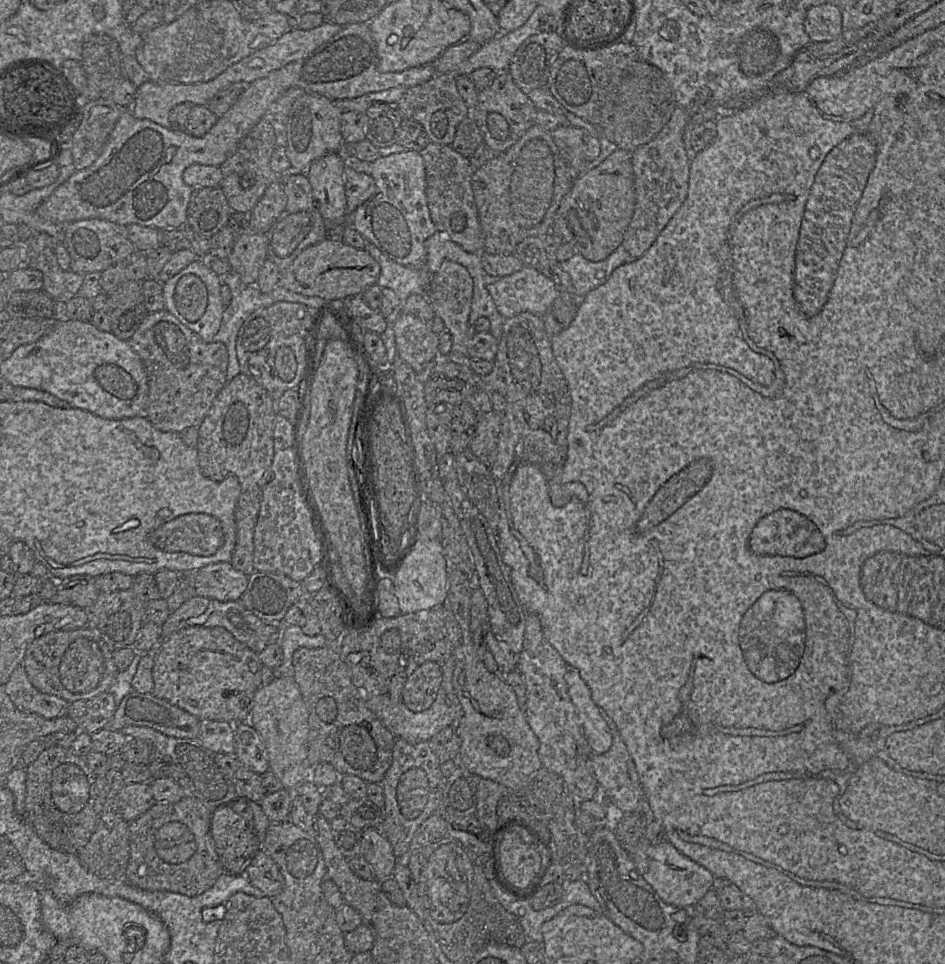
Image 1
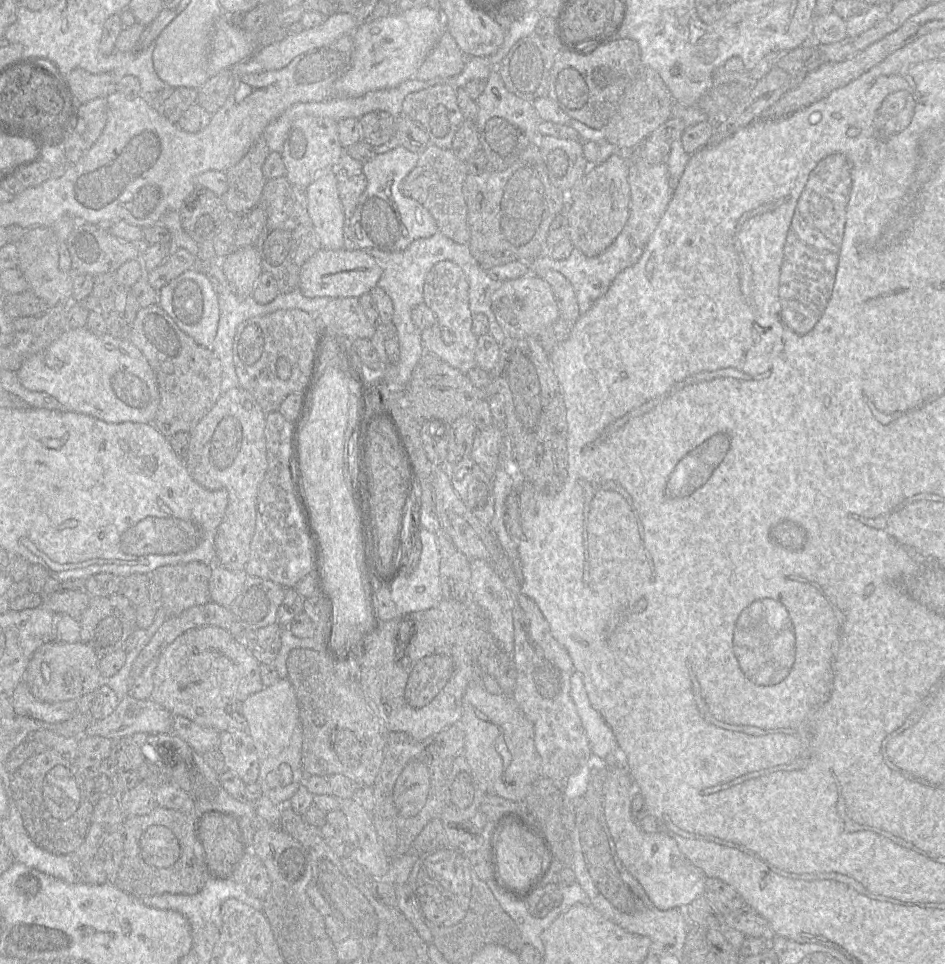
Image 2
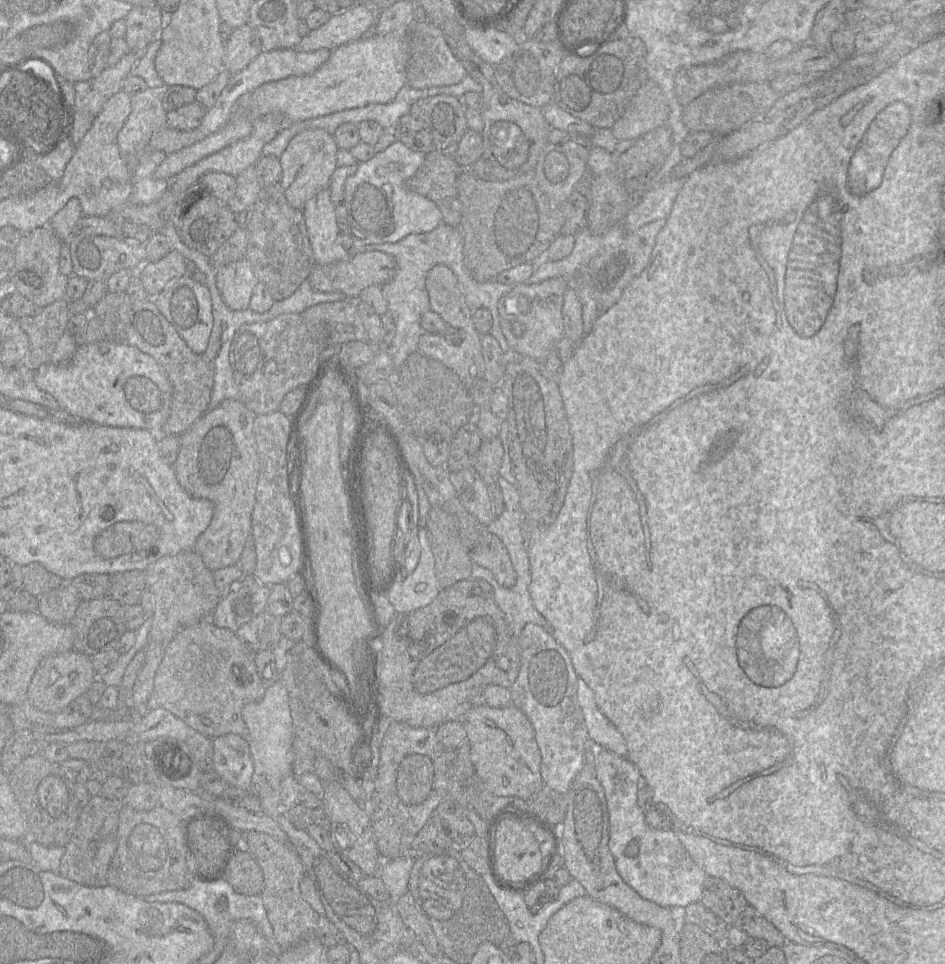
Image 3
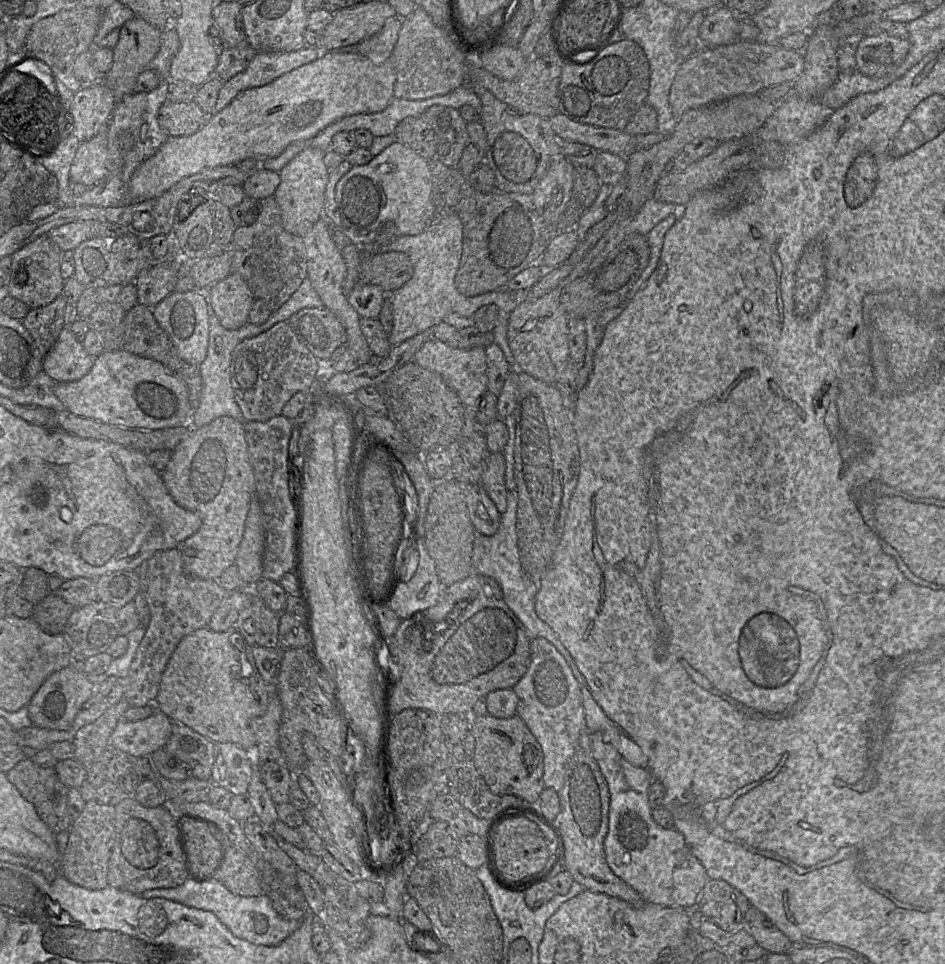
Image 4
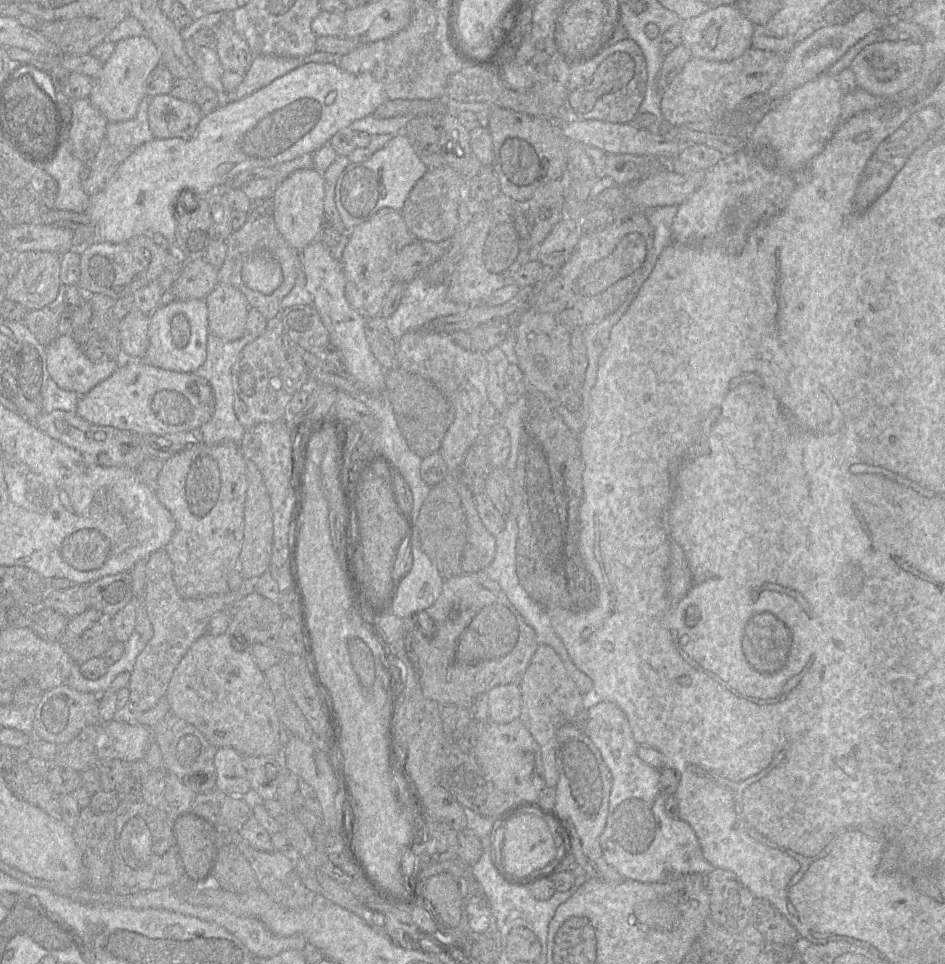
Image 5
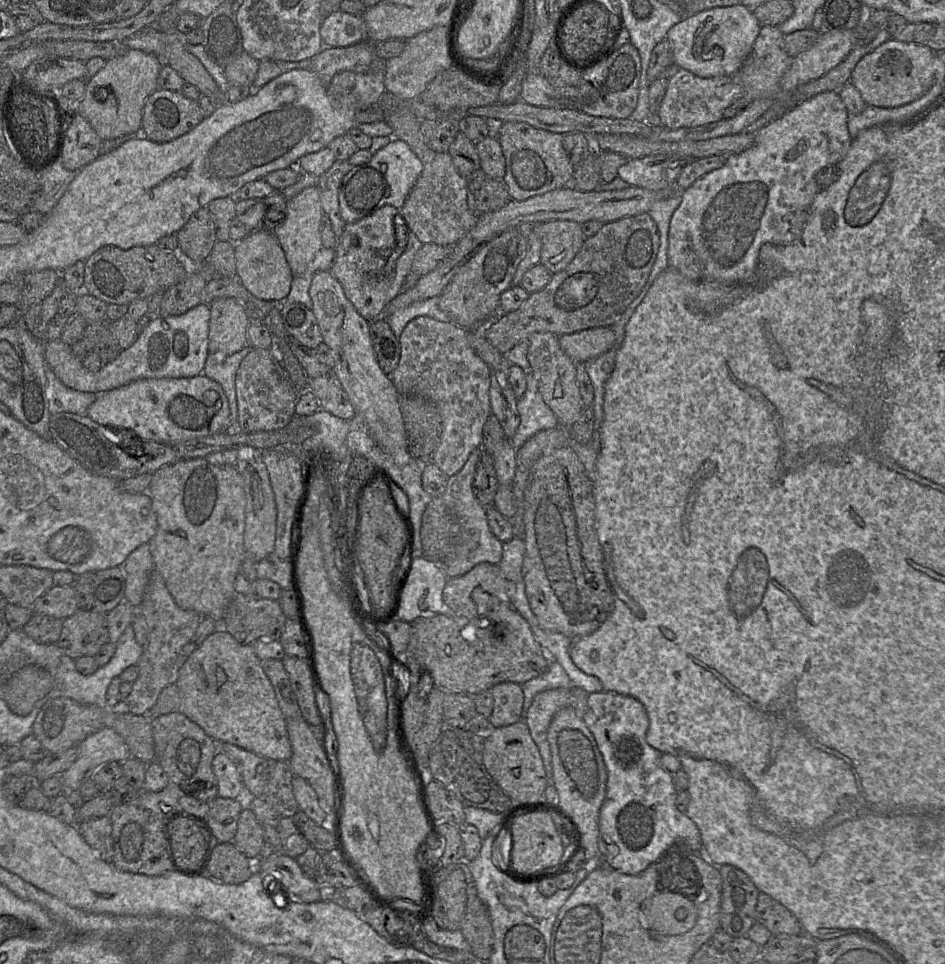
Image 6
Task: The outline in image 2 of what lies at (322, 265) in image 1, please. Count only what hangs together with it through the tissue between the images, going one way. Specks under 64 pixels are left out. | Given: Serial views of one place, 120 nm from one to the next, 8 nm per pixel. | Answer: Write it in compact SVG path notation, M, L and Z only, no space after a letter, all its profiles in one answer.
M320 249L302 266L299 289L308 298L359 298L363 294L369 293L378 285L382 272L382 268L376 262L375 258L361 249Z

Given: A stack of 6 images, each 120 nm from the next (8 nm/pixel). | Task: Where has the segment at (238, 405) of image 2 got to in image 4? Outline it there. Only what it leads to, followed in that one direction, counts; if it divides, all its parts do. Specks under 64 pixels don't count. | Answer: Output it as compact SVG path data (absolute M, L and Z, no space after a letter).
M221 416L202 427L192 428L172 451L170 461L162 472L162 479L174 501L201 519L198 531L179 547L186 571L201 579L217 580L229 566L236 564L246 517L255 497L255 475L249 462L244 424L232 417Z

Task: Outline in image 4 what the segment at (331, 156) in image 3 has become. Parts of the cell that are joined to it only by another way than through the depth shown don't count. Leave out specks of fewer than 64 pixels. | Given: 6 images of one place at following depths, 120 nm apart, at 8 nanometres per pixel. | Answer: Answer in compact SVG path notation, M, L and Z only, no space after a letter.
M309 147L294 157L279 172L281 182L274 197L281 212L284 229L296 236L304 237L314 224L323 218L326 187L330 170L324 163L325 151Z

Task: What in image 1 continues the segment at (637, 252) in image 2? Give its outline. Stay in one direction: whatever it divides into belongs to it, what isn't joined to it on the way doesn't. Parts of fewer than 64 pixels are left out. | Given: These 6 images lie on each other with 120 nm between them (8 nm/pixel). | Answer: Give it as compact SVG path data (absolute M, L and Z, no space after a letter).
M619 245L602 261L592 262L575 252L569 260L559 262L559 266L571 278L573 295L582 300L591 290L605 284L617 267L635 259L638 258L632 257L623 245Z

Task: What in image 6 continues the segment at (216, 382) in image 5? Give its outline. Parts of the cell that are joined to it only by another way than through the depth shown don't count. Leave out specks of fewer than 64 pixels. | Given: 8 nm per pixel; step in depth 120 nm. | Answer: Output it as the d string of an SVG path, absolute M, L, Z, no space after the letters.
M246 345L231 355L209 353L204 364L203 374L218 382L227 396L230 408L230 425L224 432L229 435L242 431L238 423L235 376L241 361L251 349Z

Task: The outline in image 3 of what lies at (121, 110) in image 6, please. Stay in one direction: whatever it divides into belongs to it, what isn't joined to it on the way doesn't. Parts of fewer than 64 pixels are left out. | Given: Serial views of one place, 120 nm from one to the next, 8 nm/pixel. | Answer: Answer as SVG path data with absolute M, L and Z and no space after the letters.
M134 6L125 18L125 40L130 50L140 50L161 38L163 11L158 7Z

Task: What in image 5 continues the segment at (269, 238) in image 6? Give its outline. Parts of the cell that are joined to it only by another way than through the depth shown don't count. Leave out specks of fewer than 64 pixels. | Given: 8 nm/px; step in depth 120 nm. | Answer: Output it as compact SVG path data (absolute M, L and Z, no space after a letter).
M255 252L243 264L242 280L251 290L272 294L283 281L281 265L268 253Z

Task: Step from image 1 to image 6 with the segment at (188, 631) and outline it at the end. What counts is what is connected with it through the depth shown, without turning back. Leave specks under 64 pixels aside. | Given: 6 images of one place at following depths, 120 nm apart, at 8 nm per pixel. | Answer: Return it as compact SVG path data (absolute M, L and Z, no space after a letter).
M222 627L208 635L177 671L180 711L217 743L229 743L258 756L288 762L291 743L274 688L251 644L239 643Z

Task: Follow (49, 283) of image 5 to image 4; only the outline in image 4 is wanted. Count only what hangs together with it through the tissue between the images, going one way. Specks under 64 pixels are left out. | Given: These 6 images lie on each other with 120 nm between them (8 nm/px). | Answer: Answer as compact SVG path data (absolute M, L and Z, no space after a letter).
M42 235L11 256L13 266L9 274L9 295L24 302L31 309L46 306L62 294L65 280L61 276L63 251Z

